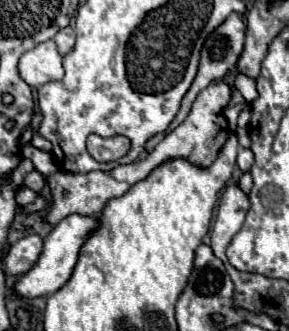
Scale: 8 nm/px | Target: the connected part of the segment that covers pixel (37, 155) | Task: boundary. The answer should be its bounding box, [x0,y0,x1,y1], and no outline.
[23,143,59,175]

